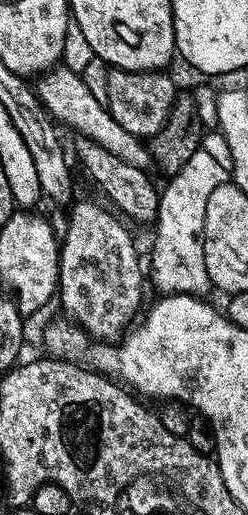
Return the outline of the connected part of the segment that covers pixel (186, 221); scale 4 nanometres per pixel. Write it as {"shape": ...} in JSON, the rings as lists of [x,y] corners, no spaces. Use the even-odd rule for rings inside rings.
{"shape":[[[202,146],[183,162],[183,170],[172,173],[168,180],[169,185],[160,189],[161,201],[155,221],[153,284],[161,294],[204,297],[205,291],[211,288],[207,262],[203,262],[207,198],[211,198],[211,193],[219,186],[230,183],[231,172],[219,166]]]}

